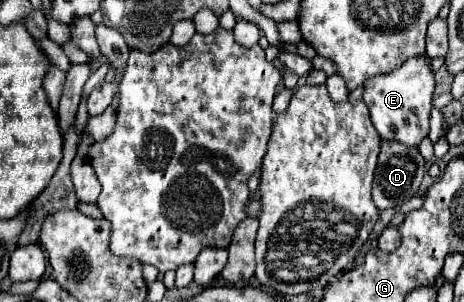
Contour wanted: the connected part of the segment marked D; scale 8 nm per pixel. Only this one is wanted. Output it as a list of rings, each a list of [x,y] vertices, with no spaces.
[[[381,141],[381,155],[375,169],[375,181],[373,181],[373,201],[377,209],[389,209],[399,207],[407,199],[415,197],[423,179],[425,159],[419,153],[419,147],[409,147],[399,141]]]

